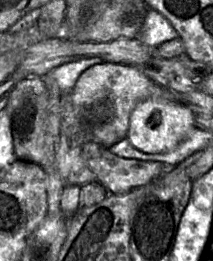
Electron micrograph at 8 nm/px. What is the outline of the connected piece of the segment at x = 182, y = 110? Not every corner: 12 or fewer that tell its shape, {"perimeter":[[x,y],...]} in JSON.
{"perimeter":[[149,98],[130,116],[127,139],[145,153],[176,148],[195,113]]}

